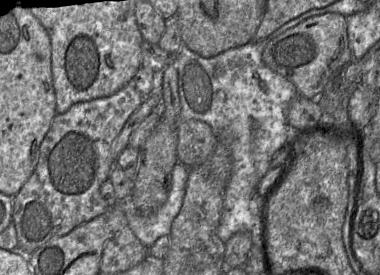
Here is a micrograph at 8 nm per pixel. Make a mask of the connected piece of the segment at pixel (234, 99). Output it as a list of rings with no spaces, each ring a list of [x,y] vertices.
[[[270,36],[252,40],[211,58],[203,58],[182,46],[174,57],[178,71],[179,121],[205,122],[231,153],[231,176],[216,231],[225,245],[234,234],[250,232],[256,224],[260,203],[259,183],[291,133],[287,112],[298,93],[293,83],[273,72],[262,61],[264,43]]]

